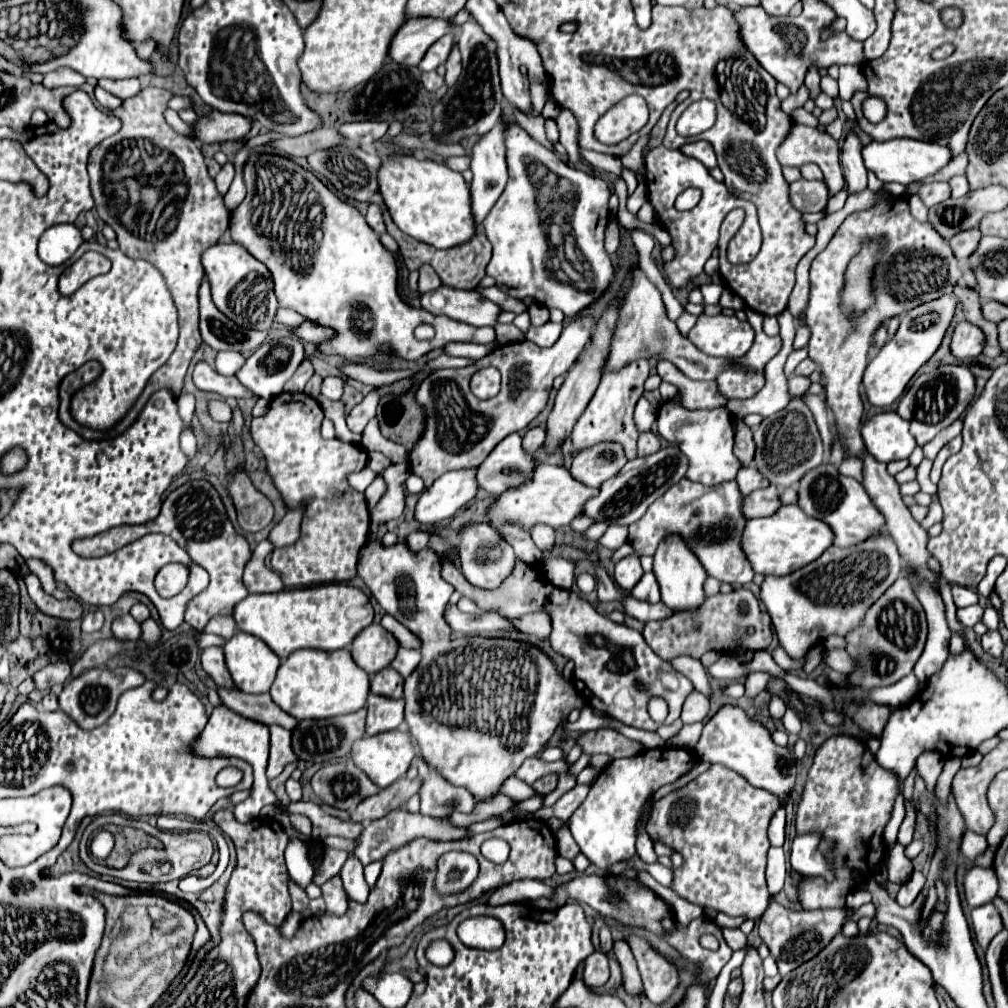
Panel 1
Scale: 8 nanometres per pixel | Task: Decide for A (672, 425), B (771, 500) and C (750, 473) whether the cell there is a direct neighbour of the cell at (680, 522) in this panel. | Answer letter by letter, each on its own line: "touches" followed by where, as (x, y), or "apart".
A: touches (707, 484)
B: touches (742, 509)
C: touches (739, 487)

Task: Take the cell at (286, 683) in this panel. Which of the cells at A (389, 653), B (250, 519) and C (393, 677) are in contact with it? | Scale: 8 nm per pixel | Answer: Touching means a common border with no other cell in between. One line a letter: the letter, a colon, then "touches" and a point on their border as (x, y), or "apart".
A: touches (357, 663)
B: apart
C: touches (369, 685)

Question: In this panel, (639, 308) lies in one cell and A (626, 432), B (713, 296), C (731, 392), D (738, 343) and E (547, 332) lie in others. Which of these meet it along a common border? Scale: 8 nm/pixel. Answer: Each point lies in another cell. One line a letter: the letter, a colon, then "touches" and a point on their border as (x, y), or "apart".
A: touches (628, 362)
B: apart
C: touches (723, 367)
D: touches (704, 352)
E: apart

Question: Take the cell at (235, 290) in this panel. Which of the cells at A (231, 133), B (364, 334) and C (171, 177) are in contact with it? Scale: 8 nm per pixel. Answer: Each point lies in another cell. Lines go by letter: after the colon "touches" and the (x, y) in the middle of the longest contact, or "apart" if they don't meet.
A: apart
B: touches (263, 264)
C: touches (201, 256)

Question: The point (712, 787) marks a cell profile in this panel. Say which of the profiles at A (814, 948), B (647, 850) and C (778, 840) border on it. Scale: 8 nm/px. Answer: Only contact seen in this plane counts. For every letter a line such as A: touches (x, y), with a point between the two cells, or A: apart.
A: touches (766, 909)
B: touches (649, 836)
C: touches (768, 826)

